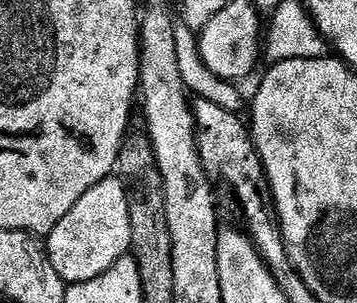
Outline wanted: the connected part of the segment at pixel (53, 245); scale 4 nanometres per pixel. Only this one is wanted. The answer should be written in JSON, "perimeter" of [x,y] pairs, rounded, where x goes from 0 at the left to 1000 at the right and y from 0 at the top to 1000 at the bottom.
{"perimeter":[[[336,581],[294,587],[275,611],[258,614],[185,716],[165,729],[165,743],[137,766],[126,795],[137,861],[188,941],[286,911],[370,825],[367,696],[356,630]]]}

